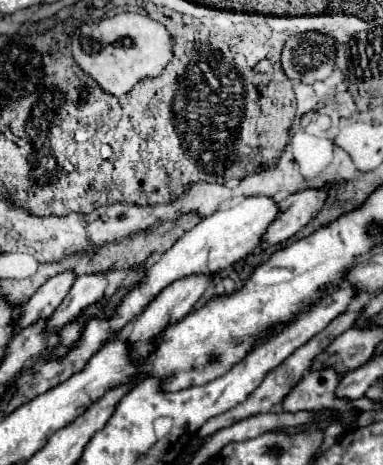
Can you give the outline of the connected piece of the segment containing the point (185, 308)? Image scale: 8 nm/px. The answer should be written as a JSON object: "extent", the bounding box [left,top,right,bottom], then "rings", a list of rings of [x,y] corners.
{"extent":[126,273,214,357],"rings":[[[198,273],[198,275],[188,275],[182,279],[172,281],[170,285],[166,285],[156,299],[136,317],[136,321],[130,327],[130,333],[126,335],[126,339],[132,343],[132,357],[146,357],[154,347],[152,347],[152,339],[154,335],[158,335],[164,327],[180,321],[184,315],[188,315],[194,309],[194,303],[202,297],[202,293],[212,285],[214,281],[214,273]]]}

